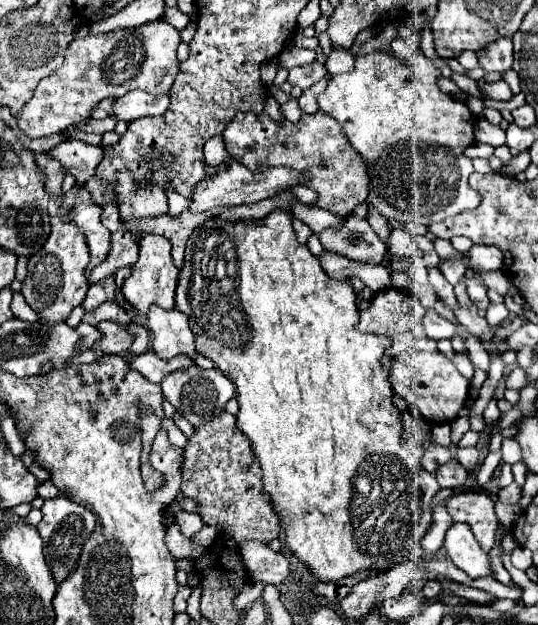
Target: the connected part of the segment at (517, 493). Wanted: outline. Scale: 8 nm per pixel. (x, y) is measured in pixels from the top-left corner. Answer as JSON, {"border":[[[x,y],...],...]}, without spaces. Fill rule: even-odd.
{"border":[[[511,483],[511,485],[507,485],[505,489],[501,489],[501,491],[497,493],[497,497],[499,497],[499,501],[505,503],[505,505],[517,505],[519,499],[521,499],[521,487],[519,487],[517,483]]]}

